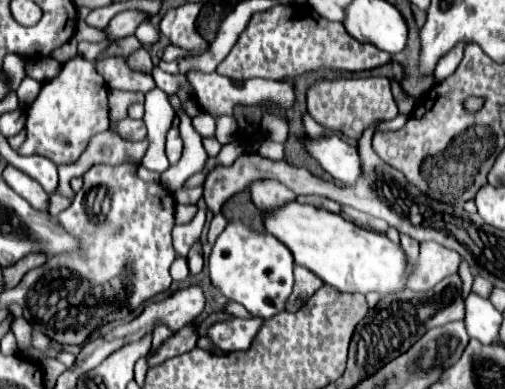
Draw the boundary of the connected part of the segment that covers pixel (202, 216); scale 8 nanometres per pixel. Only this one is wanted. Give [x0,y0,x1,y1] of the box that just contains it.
[172,208,206,258]

